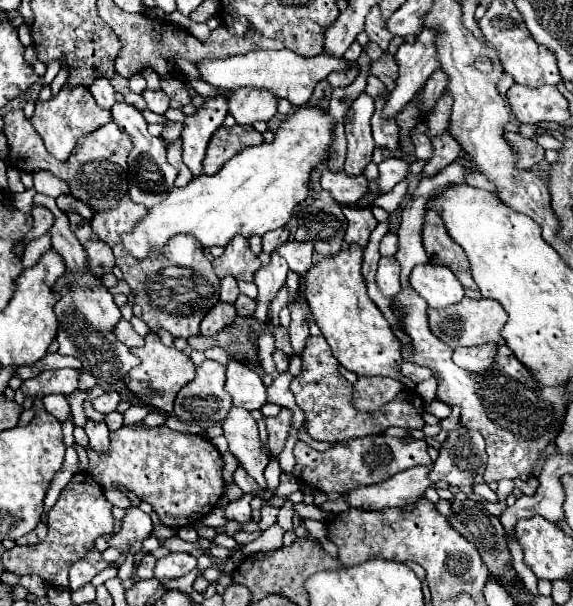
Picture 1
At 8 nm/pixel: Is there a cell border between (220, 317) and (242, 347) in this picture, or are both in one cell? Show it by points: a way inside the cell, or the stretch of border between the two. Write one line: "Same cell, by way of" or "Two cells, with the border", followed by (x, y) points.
Two cells, with the border (200, 334), (204, 336), (217, 335), (217, 333), (229, 327), (230, 324), (233, 324), (237, 315)

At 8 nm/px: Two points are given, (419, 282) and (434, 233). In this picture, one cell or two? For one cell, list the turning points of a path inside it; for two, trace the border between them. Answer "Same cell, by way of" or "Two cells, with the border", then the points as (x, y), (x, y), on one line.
Two cells, with the border (430, 262), (433, 265), (446, 265), (449, 267), (464, 288)

